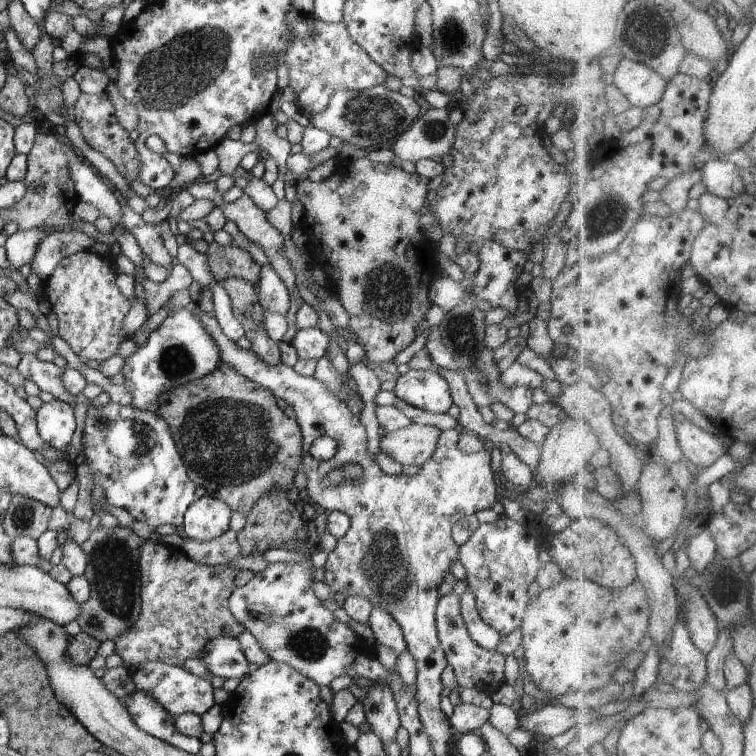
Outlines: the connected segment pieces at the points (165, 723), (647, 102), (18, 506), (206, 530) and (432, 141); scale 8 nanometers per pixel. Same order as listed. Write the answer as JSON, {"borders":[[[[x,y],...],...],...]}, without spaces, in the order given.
{"borders":[[[[135,688],[134,694],[120,700],[125,705],[133,722],[145,734],[162,740],[190,755],[198,755],[202,749],[200,740],[186,737],[174,729],[174,718],[152,698],[152,694]]],[[[627,57],[612,79],[632,105],[644,110],[662,102],[669,86],[668,80],[654,68]]],[[[16,495],[13,496],[3,518],[4,530],[12,539],[28,537],[38,540],[49,530],[48,520],[51,515],[50,506]]],[[[204,495],[186,510],[182,530],[191,540],[209,542],[229,530],[232,513],[224,500]]],[[[447,109],[428,110],[420,116],[403,134],[396,136],[392,144],[392,152],[396,159],[416,163],[421,159],[440,159],[453,148],[455,142],[455,126],[449,120]]]]}

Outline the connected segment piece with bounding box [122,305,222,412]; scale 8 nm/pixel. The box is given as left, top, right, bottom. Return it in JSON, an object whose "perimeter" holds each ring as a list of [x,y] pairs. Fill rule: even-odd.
{"perimeter":[[[194,305],[172,310],[169,316],[154,330],[146,344],[125,358],[122,368],[123,386],[133,397],[131,406],[145,412],[157,412],[160,398],[174,388],[198,381],[217,370],[221,363],[220,348],[206,331]]]}

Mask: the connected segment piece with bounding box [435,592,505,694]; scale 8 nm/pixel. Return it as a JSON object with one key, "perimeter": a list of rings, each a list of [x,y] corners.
{"perimeter":[[[452,592],[438,600],[435,626],[439,644],[445,653],[446,661],[454,669],[456,682],[462,690],[474,688],[490,694],[504,683],[505,657],[496,650],[485,650],[473,642],[461,616],[459,598],[460,596]]]}

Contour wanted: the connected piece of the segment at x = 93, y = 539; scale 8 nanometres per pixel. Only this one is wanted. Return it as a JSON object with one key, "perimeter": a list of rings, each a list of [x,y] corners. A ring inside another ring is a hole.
{"perimeter":[[[100,525],[92,530],[88,540],[81,545],[87,558],[84,576],[91,588],[90,598],[80,604],[82,610],[76,618],[81,632],[102,643],[115,640],[116,636],[132,628],[134,620],[138,620],[141,612],[141,581],[138,569],[140,546],[146,540],[154,541],[157,538],[155,534],[149,538],[140,538],[130,528],[120,526],[105,528]]]}

